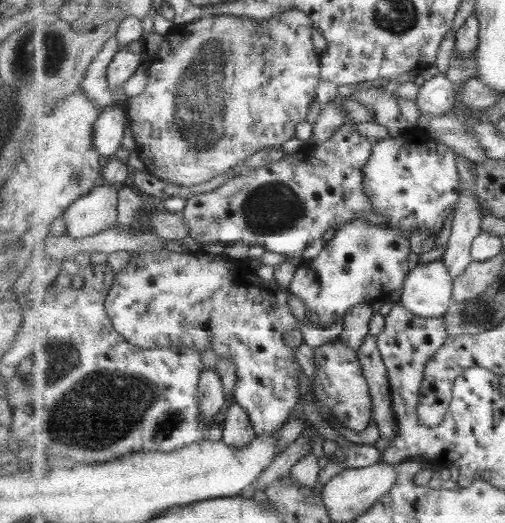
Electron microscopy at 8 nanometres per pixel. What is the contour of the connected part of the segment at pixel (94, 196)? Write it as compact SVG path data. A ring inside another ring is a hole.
M117 184L96 186L65 211L59 229L69 237L81 239L116 227L119 224L120 190Z

